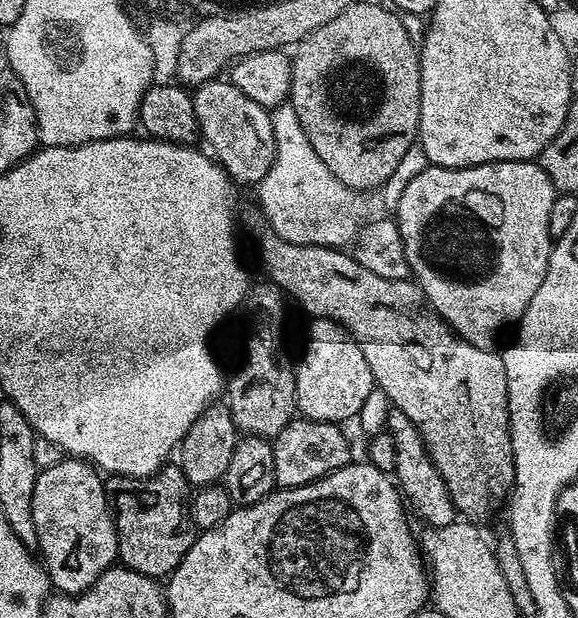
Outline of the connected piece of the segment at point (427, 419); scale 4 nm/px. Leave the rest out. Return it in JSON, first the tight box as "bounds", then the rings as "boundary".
{"bounds":[243,208,515,520],"boundary":[[[257,208],[247,211],[246,214],[244,211],[243,226],[244,229],[246,226],[253,233],[253,238],[257,241],[257,250],[261,253],[261,266],[265,269],[266,276],[269,277],[266,279],[272,285],[278,286],[281,289],[282,295],[288,296],[290,299],[293,297],[309,313],[308,317],[310,319],[330,318],[332,322],[341,323],[348,330],[349,335],[357,341],[359,348],[363,348],[363,356],[367,356],[367,368],[371,368],[371,376],[373,377],[376,389],[382,390],[389,398],[390,407],[403,412],[403,416],[407,416],[407,420],[411,420],[411,424],[415,424],[419,436],[423,436],[423,444],[427,448],[427,452],[439,472],[439,476],[443,476],[443,484],[447,484],[447,492],[451,492],[451,500],[455,504],[458,515],[464,516],[469,520],[481,520],[477,518],[489,518],[500,506],[502,509],[506,505],[507,499],[513,489],[515,464],[513,463],[511,432],[509,431],[509,409],[507,408],[507,368],[503,368],[501,354],[497,350],[475,348],[475,344],[471,344],[459,337],[439,315],[433,313],[429,303],[425,301],[425,293],[421,291],[416,281],[409,278],[375,276],[375,272],[370,272],[367,268],[363,268],[363,264],[359,264],[352,253],[346,252],[341,248],[291,244],[283,240],[269,227],[268,220],[265,219],[260,209]]]}

